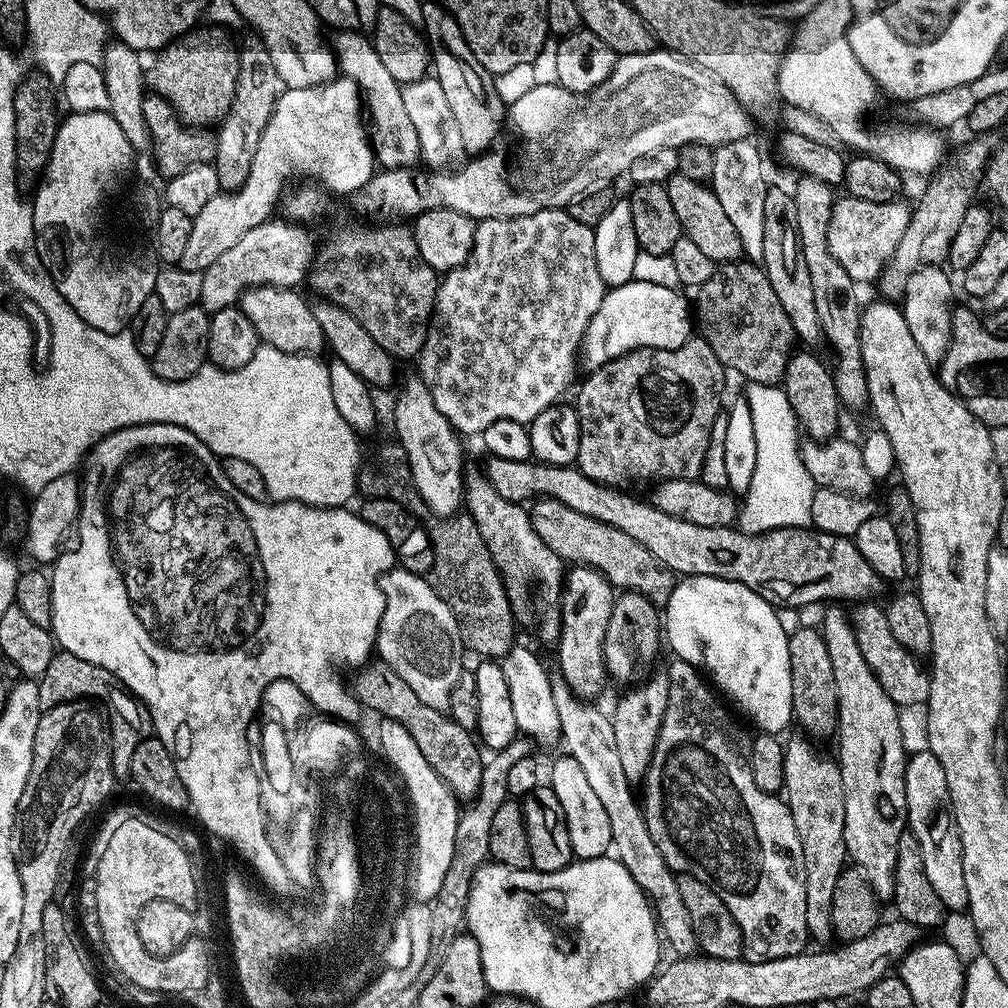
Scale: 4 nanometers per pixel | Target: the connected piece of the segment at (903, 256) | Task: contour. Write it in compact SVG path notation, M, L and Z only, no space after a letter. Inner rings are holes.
M972 138L965 148L947 157L946 163L931 177L932 180L924 188L920 201L914 204L910 218L910 226L906 226L906 234L902 234L902 242L898 242L896 253L892 255L890 266L881 274L878 287L879 295L889 301L901 299L906 290L906 282L919 268L925 266L940 266L948 259L950 242L954 242L954 234L958 234L958 226L966 210L974 203L972 196L976 187L981 187L988 159L992 157L994 144L988 138ZM948 164L948 165L947 165Z

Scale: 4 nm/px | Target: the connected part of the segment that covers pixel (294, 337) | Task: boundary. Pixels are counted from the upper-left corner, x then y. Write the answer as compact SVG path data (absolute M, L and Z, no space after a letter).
M263 284L257 288L248 288L241 294L238 306L254 322L254 330L264 344L274 346L283 352L299 352L317 355L325 347L324 334L318 320L312 313L312 304L299 296L299 291L291 288L275 288Z

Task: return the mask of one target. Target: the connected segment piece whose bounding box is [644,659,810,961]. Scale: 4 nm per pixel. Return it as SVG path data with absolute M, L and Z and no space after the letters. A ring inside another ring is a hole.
M673 659L671 663L672 669L667 669L666 672L668 678L666 714L660 727L659 738L656 740L652 764L644 779L653 787L652 792L654 793L654 816L647 822L650 836L673 873L690 875L706 881L718 894L718 898L722 898L726 910L730 910L734 922L740 927L743 947L746 949L747 955L748 952L752 955L749 957L753 961L784 959L787 956L803 953L805 948L801 946L800 940L806 944L810 940L808 923L806 922L806 870L800 872L800 864L804 861L804 851L787 803L781 797L779 800L778 797L771 796L768 793L776 791L779 793L784 786L784 744L781 741L776 741L779 739L775 735L760 734L757 735L757 740L752 744L752 753L747 756L744 753L743 746L740 745L740 728L736 725L735 718L720 705L721 697L714 691L713 685L690 662ZM712 844L732 844L732 848L712 848Z

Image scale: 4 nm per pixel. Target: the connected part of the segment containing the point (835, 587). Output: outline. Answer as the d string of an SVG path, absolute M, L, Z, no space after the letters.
M489 455L488 465L482 468L485 476L488 477L490 486L502 494L512 504L521 502L532 502L537 498L557 500L570 510L578 510L578 514L586 514L598 522L606 522L622 534L630 534L634 542L642 542L658 562L662 562L670 571L686 576L713 576L723 580L733 580L739 584L745 584L754 594L773 606L784 608L804 608L807 604L820 604L823 600L828 602L844 602L840 600L864 600L876 592L878 577L874 570L858 554L855 543L847 536L835 536L818 532L811 527L807 528L775 528L769 532L763 532L757 536L751 536L740 531L739 527L711 528L710 526L694 526L694 522L682 522L682 518L673 518L671 514L665 514L658 510L647 499L639 500L631 496L628 490L621 490L616 486L599 484L586 474L582 474L575 466L554 466L553 464L542 464L535 459L515 460L514 458L502 458L501 456Z

